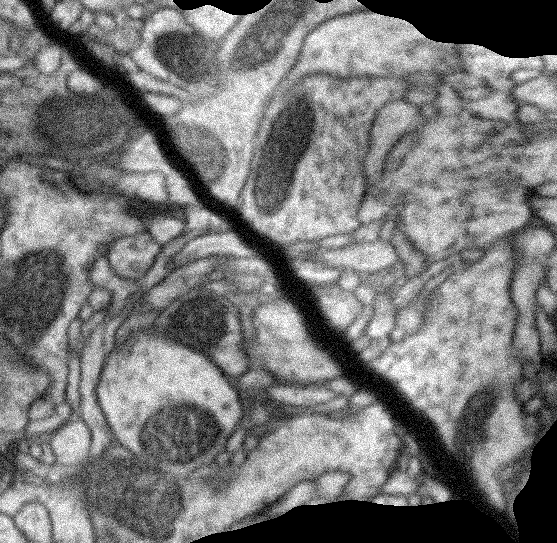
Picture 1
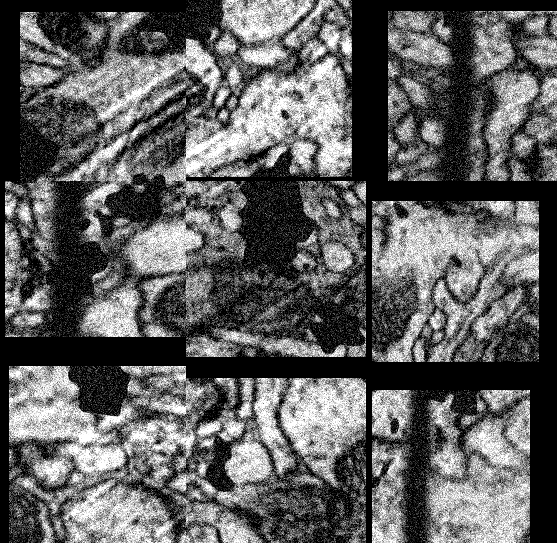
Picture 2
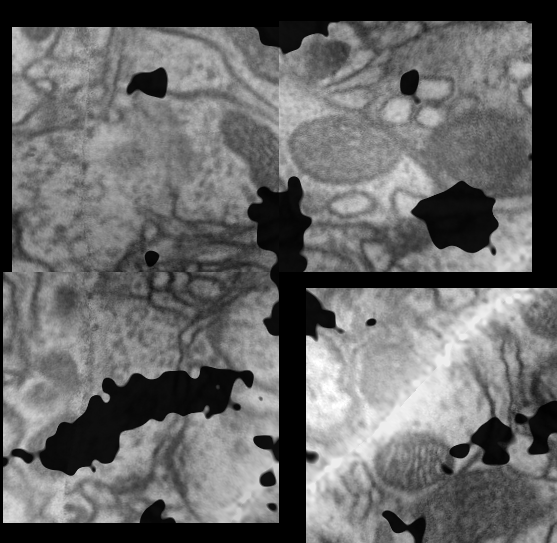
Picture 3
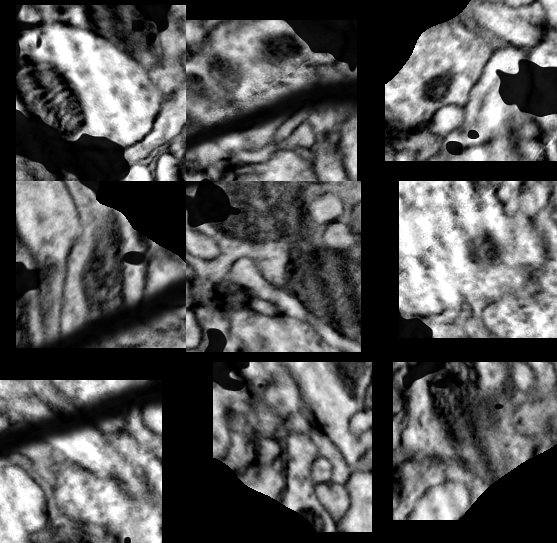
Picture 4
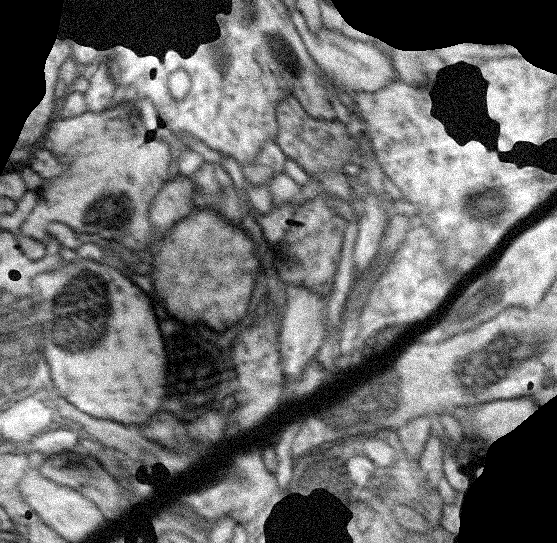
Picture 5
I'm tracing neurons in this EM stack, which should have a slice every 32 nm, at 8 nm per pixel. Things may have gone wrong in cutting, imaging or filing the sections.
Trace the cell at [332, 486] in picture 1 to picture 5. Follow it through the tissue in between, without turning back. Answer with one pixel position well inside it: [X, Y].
[41, 162]

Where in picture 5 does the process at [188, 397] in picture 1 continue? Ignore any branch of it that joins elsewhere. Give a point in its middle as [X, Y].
[100, 336]

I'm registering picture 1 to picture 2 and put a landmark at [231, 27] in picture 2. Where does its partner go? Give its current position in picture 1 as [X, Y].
[262, 363]

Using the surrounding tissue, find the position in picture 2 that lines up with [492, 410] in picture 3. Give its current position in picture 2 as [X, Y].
[278, 420]

